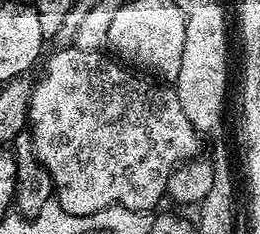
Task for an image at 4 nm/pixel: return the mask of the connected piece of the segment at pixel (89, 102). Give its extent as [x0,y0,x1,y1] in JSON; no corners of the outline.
[28,47,203,215]

